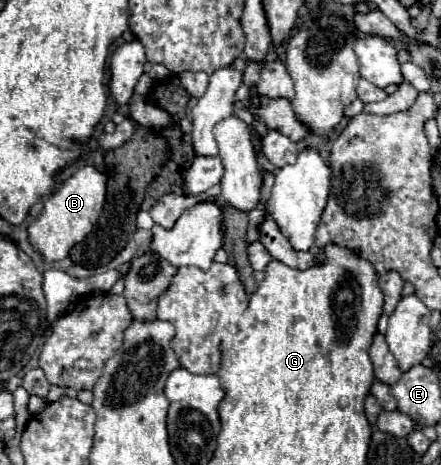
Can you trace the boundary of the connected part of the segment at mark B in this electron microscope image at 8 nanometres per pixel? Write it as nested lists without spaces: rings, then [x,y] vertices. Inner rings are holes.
[[[85,165],[77,169],[53,195],[45,199],[39,219],[29,227],[29,241],[43,255],[45,261],[65,259],[71,247],[89,235],[105,203],[107,179],[109,179],[107,173],[99,171],[93,165]]]

